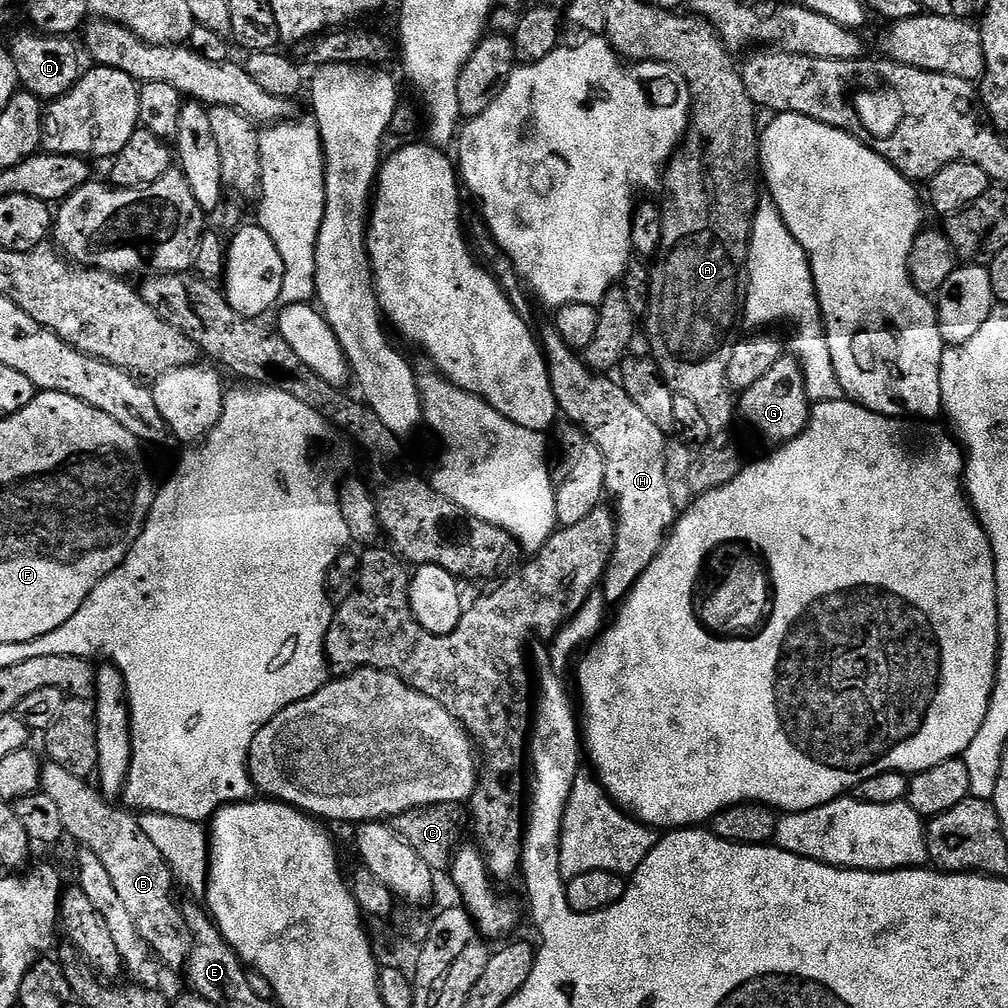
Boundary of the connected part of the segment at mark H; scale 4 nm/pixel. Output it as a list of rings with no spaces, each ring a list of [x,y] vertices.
[[[548,330],[545,334],[544,340],[542,336],[542,351],[544,353],[544,359],[548,362],[548,377],[550,378],[550,386],[554,390],[554,398],[556,399],[557,409],[561,413],[564,412],[569,421],[573,424],[577,424],[579,428],[584,429],[584,435],[588,437],[591,447],[597,448],[600,451],[600,456],[604,459],[604,468],[602,467],[602,488],[612,501],[610,501],[611,507],[614,509],[614,515],[616,517],[616,548],[612,552],[611,558],[608,560],[608,568],[604,571],[604,579],[602,581],[602,589],[605,594],[607,603],[612,606],[619,605],[627,596],[628,591],[638,582],[638,578],[645,572],[650,566],[650,562],[654,562],[654,558],[660,549],[663,548],[665,540],[668,538],[668,533],[671,532],[673,524],[678,519],[678,507],[676,508],[676,500],[672,497],[672,488],[668,485],[668,456],[664,453],[664,438],[666,438],[666,432],[659,429],[658,426],[654,426],[650,422],[649,418],[646,418],[645,412],[641,411],[640,407],[637,407],[637,403],[630,398],[629,394],[626,394],[626,390],[621,387],[619,383],[614,379],[610,379],[607,375],[597,374],[587,367],[584,360],[578,355],[577,349],[566,346],[566,342],[562,342],[562,338],[557,334],[555,330]]]

